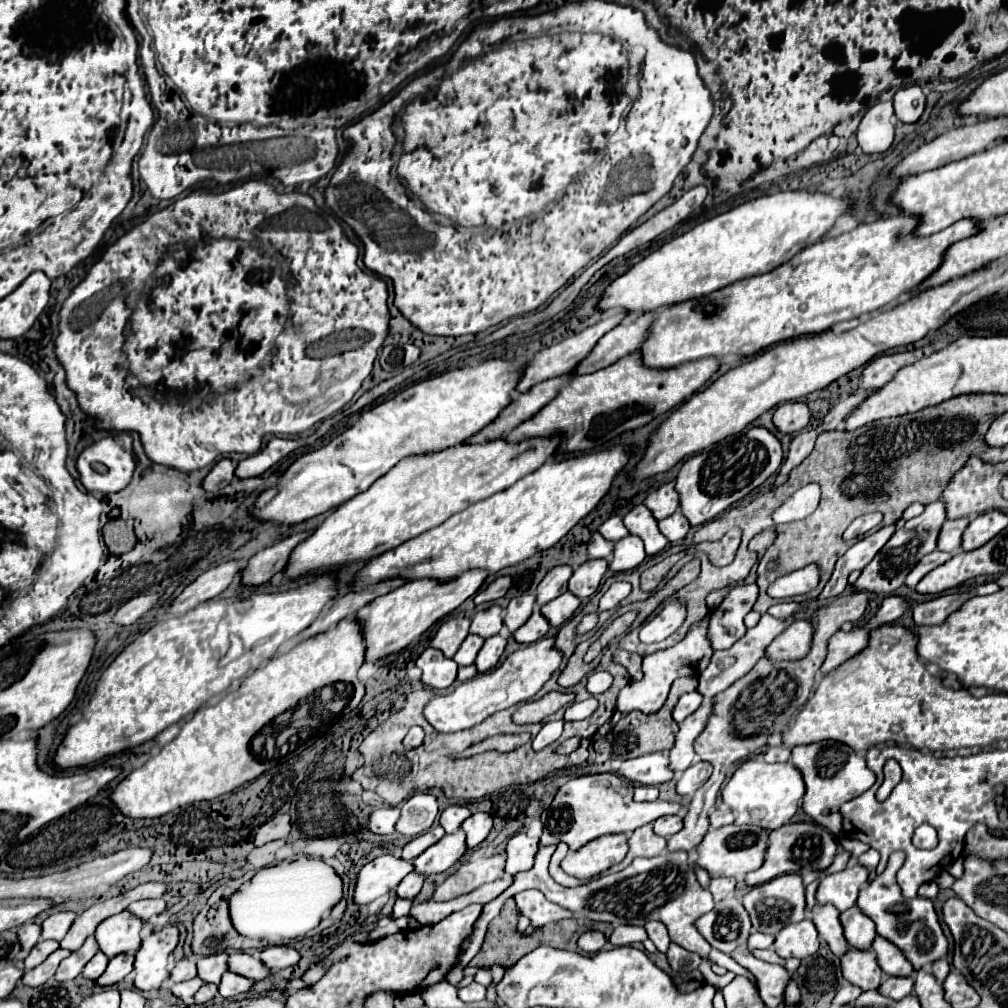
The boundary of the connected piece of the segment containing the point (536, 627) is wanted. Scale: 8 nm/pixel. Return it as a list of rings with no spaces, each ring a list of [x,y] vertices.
[[[534,609],[534,613],[530,615],[530,619],[514,633],[514,639],[518,643],[534,643],[538,639],[542,639],[550,629],[550,623],[548,619],[542,617],[540,609]]]

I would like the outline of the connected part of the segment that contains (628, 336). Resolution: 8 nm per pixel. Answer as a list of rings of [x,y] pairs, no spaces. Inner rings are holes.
[[[644,313],[642,317],[636,317],[634,321],[628,321],[618,325],[614,331],[608,331],[598,345],[574,367],[574,377],[576,375],[588,375],[598,369],[604,369],[612,365],[614,361],[622,359],[624,355],[630,355],[638,349],[642,339],[648,333],[648,327],[652,323],[652,313]]]

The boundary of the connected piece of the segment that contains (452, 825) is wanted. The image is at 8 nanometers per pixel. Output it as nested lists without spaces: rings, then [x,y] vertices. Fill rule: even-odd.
[[[452,805],[452,807],[448,807],[448,809],[444,809],[444,811],[442,811],[442,815],[440,815],[440,825],[444,827],[444,831],[446,831],[446,833],[454,833],[454,831],[458,831],[458,829],[460,829],[462,821],[464,821],[464,819],[468,819],[470,815],[472,815],[472,813],[470,813],[470,809],[468,809],[468,807]]]

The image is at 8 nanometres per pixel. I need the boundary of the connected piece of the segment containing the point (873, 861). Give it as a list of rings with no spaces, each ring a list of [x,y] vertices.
[[[870,849],[870,851],[866,851],[864,855],[858,857],[858,863],[864,865],[864,867],[868,867],[868,869],[874,869],[878,865],[878,861],[880,861],[880,855],[878,855],[876,849]]]

